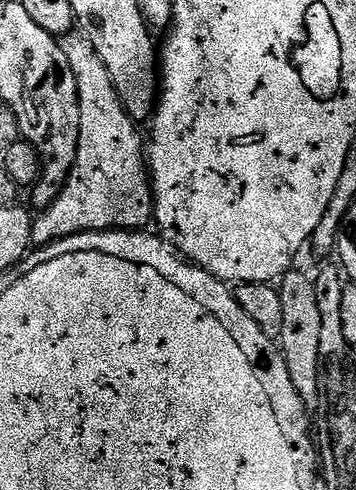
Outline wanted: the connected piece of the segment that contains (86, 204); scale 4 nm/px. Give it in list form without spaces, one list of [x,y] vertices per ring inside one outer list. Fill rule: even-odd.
[[[69,33],[63,36],[62,46],[66,53],[66,61],[70,61],[70,70],[74,73],[74,81],[78,85],[78,157],[74,161],[74,169],[62,189],[62,193],[54,201],[54,205],[32,220],[33,248],[48,247],[60,239],[76,234],[94,231],[110,231],[113,229],[144,229],[154,219],[154,200],[152,198],[152,180],[146,158],[146,139],[140,136],[141,128],[126,113],[118,93],[114,89],[114,81],[110,81],[110,69],[102,57],[98,57],[98,49],[90,45],[83,34]]]

